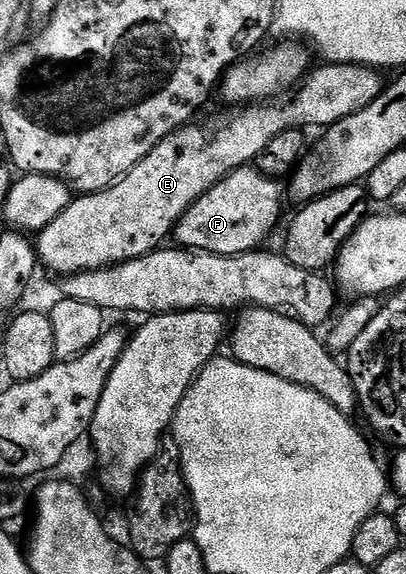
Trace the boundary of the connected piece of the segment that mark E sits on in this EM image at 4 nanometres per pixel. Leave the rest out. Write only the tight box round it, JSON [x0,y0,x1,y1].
[35,62,383,278]

